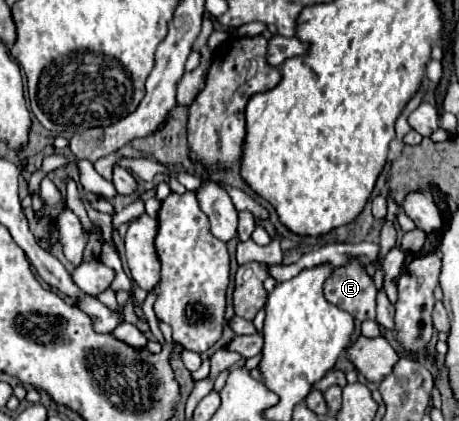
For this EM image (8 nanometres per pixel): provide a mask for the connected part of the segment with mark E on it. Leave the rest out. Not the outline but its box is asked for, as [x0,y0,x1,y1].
[325,261,377,319]

